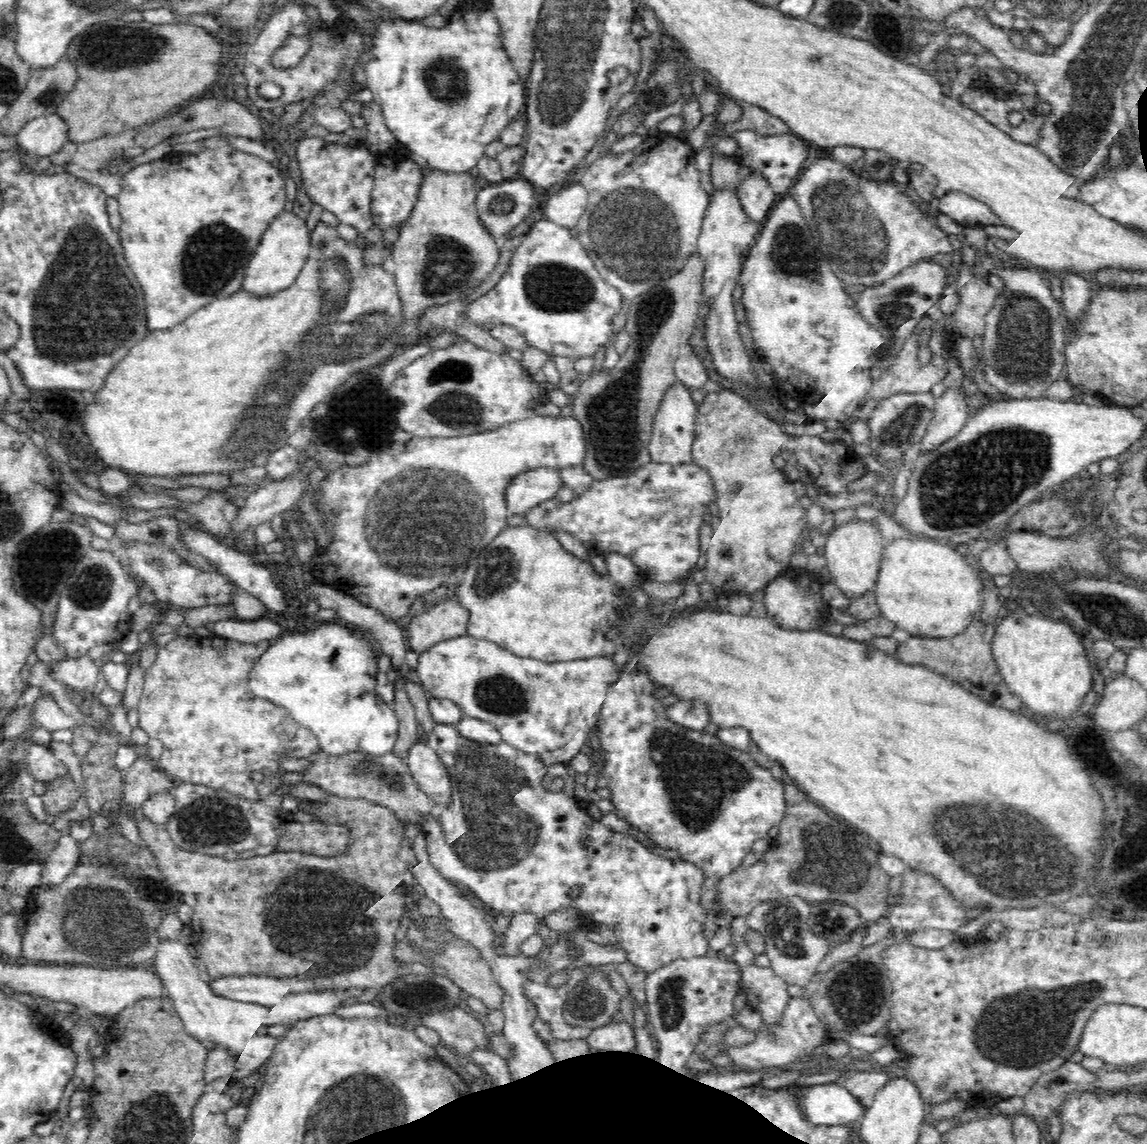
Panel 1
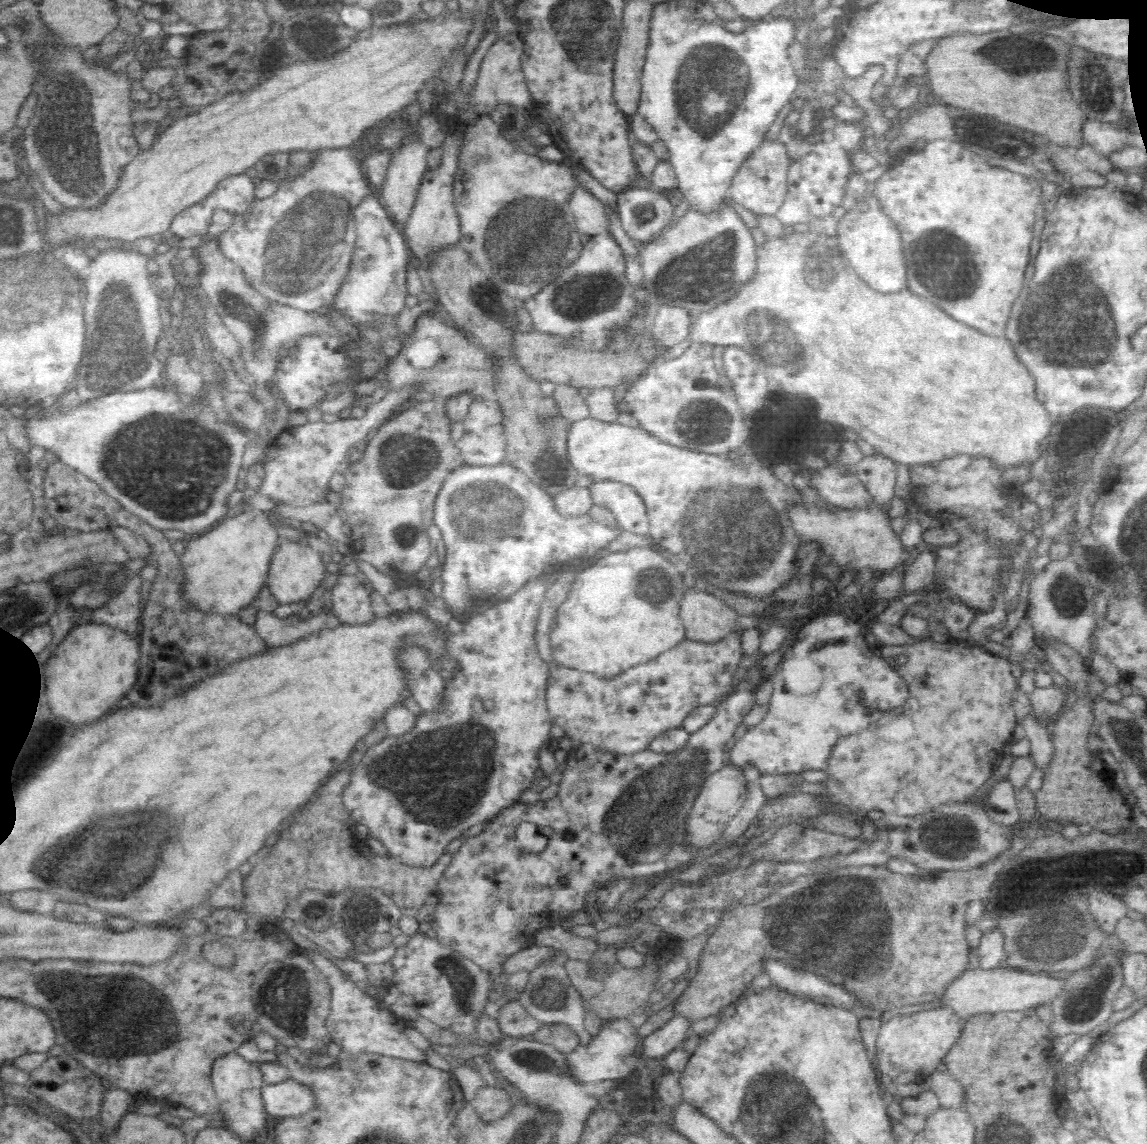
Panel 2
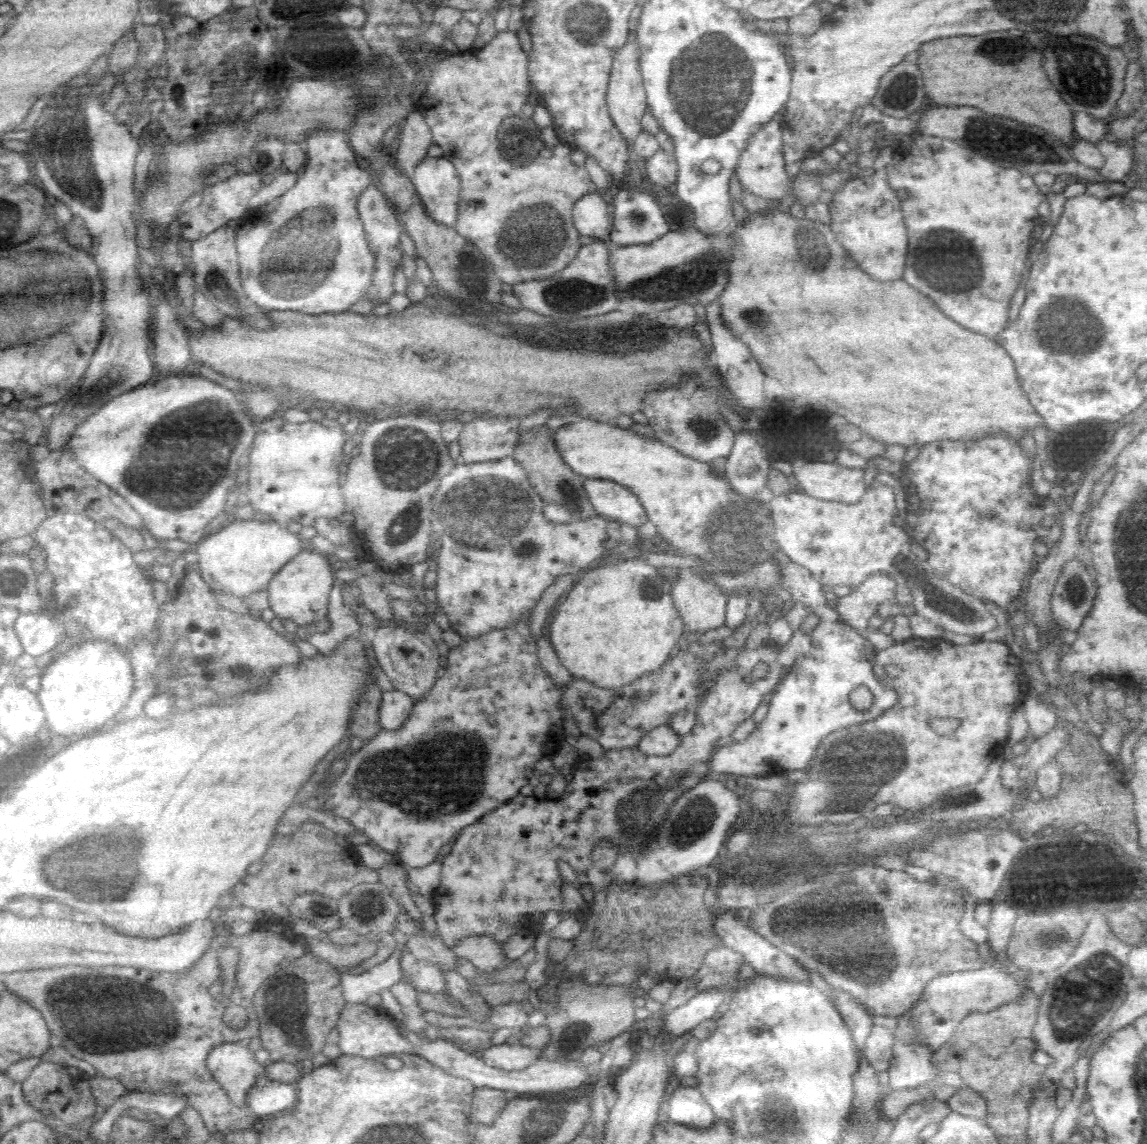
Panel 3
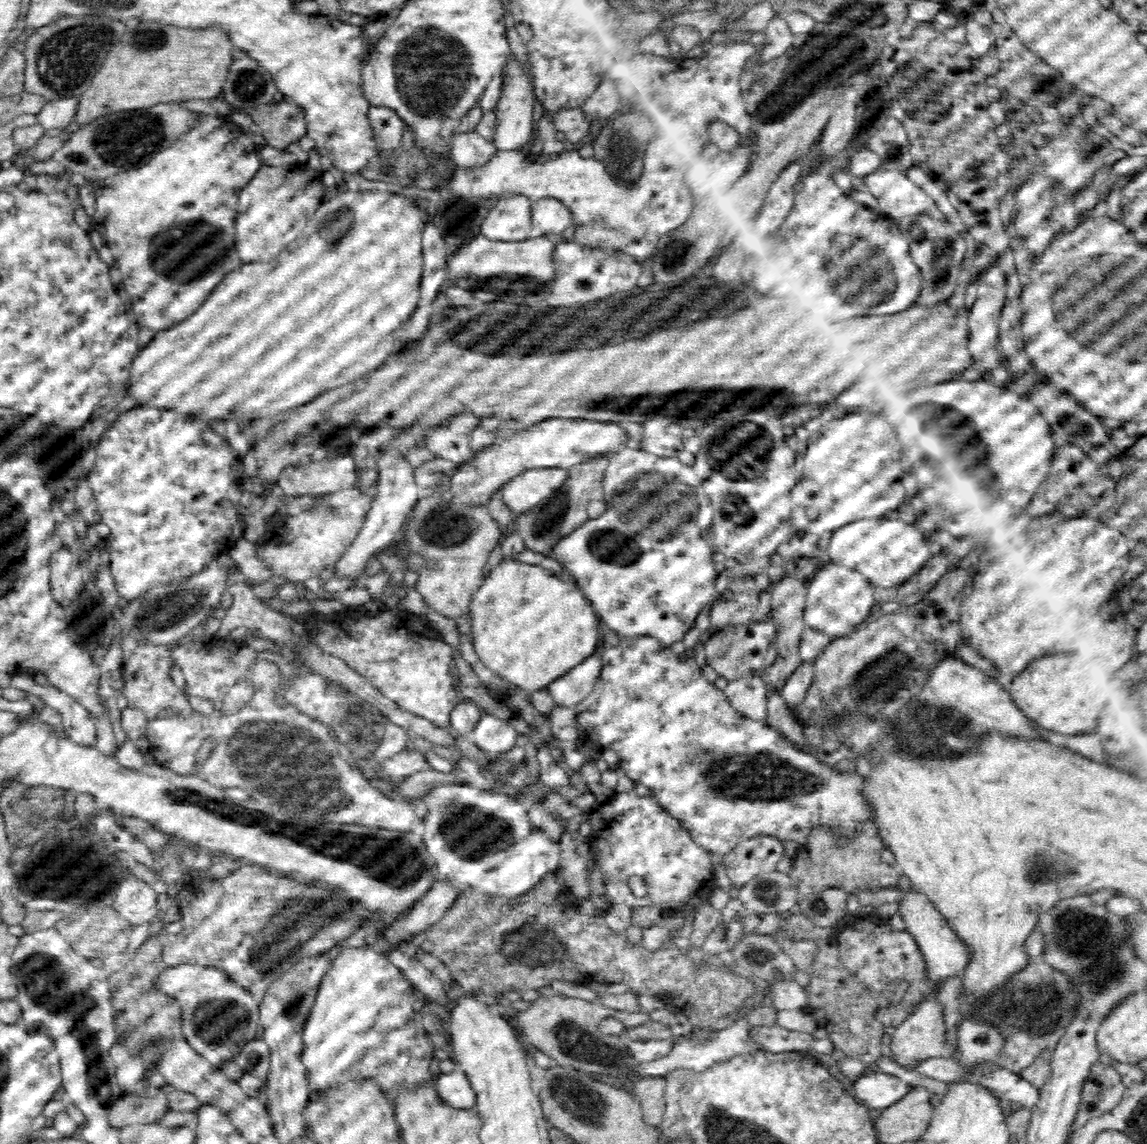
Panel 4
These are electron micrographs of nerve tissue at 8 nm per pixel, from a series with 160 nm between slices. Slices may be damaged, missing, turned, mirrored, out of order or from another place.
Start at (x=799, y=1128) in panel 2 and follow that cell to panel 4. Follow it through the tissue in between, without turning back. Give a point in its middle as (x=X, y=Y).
(x=362, y=1026)

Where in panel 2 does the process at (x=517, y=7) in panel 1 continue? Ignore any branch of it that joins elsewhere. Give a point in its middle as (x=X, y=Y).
(x=635, y=38)

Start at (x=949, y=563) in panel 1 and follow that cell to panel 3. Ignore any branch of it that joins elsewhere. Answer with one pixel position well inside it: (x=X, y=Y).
(x=242, y=558)

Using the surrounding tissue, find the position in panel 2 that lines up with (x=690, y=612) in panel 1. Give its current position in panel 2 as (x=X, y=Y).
(x=448, y=603)

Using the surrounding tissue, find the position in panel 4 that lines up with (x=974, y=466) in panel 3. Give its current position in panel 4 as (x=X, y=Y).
(x=167, y=459)

